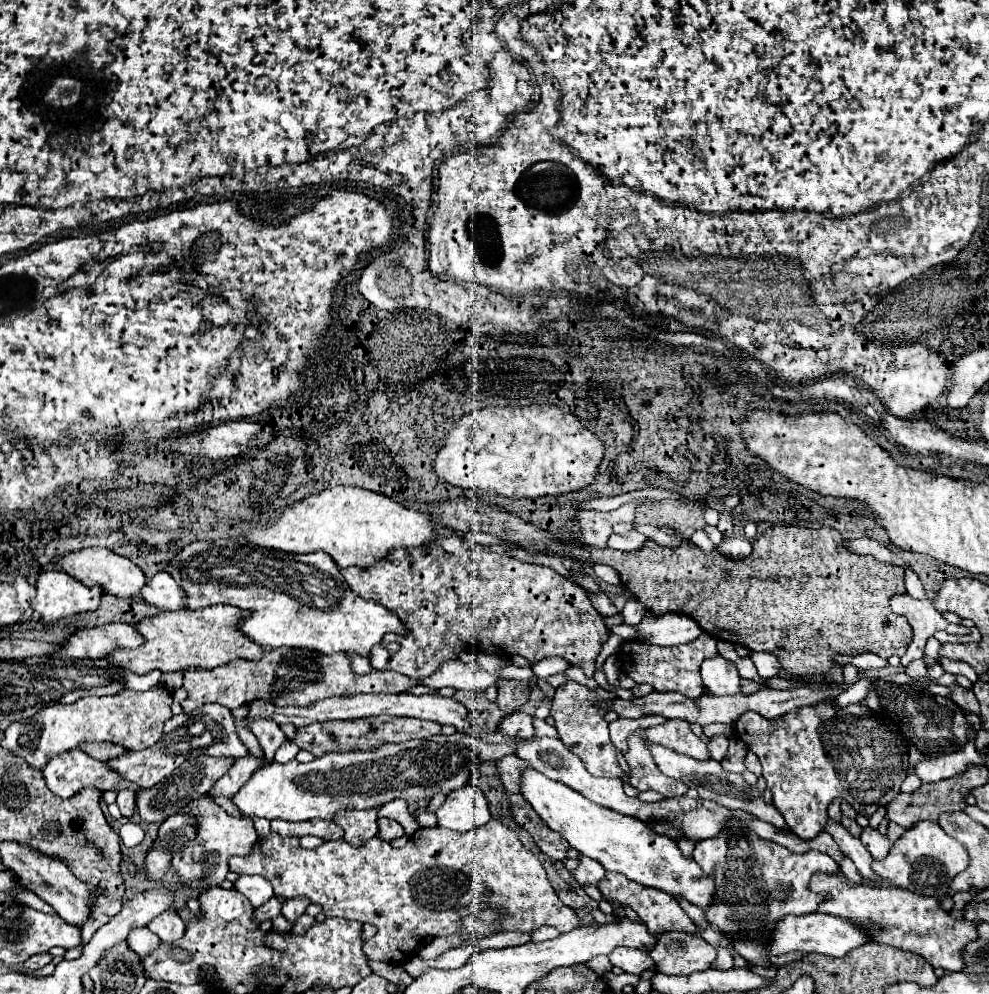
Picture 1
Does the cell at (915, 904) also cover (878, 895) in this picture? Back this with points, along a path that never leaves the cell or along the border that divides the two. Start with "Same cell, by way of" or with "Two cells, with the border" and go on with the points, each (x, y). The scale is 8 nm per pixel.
Same cell, by way of (897, 895)

